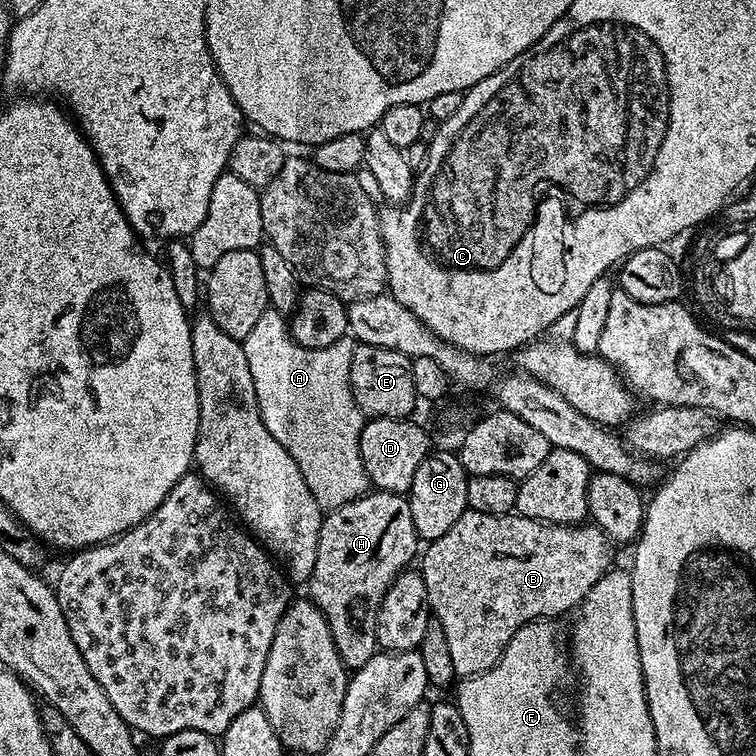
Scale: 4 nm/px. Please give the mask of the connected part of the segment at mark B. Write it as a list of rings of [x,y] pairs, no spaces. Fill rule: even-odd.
[[[471,510],[462,513],[458,522],[454,522],[454,526],[450,526],[450,530],[446,530],[446,534],[442,534],[442,538],[431,541],[423,549],[422,559],[418,564],[418,571],[426,582],[428,607],[431,615],[442,622],[443,633],[446,634],[447,646],[450,649],[451,661],[454,662],[457,677],[471,677],[490,670],[502,658],[507,644],[514,634],[517,634],[520,627],[524,627],[532,621],[547,621],[549,618],[555,618],[554,616],[560,616],[563,612],[570,611],[571,608],[572,611],[579,609],[595,583],[613,567],[612,549],[614,549],[613,542],[608,539],[607,534],[600,527],[592,522],[581,522],[573,526],[570,524],[546,524],[543,520],[526,518],[519,514],[499,516],[498,514],[478,514]]]

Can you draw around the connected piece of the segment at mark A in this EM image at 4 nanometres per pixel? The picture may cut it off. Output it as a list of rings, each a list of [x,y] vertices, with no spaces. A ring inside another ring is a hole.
[[[270,306],[258,317],[258,322],[250,326],[250,334],[246,334],[242,343],[246,362],[250,366],[250,378],[254,378],[262,422],[266,422],[266,430],[270,430],[272,437],[286,446],[290,458],[298,462],[298,470],[302,470],[302,478],[306,478],[306,486],[310,486],[310,494],[314,494],[321,509],[341,508],[343,504],[365,495],[370,485],[362,466],[360,435],[366,417],[358,410],[350,386],[353,341],[345,338],[334,342],[334,346],[304,348],[290,334],[290,324],[285,313]]]

